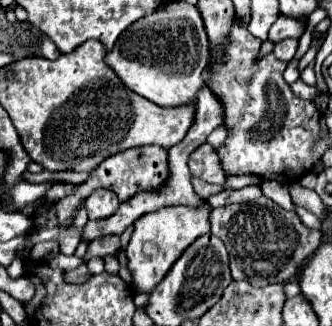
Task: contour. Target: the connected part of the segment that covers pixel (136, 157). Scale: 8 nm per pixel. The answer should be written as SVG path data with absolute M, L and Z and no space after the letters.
M137 146L137 148L131 148L131 150L123 150L119 154L113 154L111 158L105 158L89 174L87 182L83 182L75 194L71 194L71 196L63 198L59 204L55 204L59 226L73 224L73 212L97 188L115 190L115 194L119 196L119 202L125 202L137 190L155 190L157 186L161 186L161 182L165 182L165 178L167 178L167 150L161 148L161 146Z

